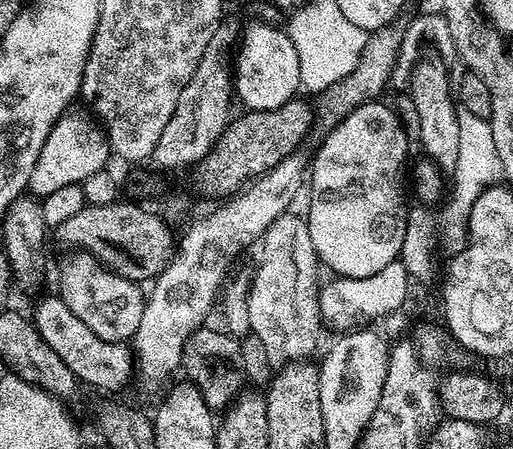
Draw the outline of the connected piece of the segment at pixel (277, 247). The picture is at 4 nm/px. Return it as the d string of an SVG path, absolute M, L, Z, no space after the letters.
M295 211L284 213L264 233L260 266L247 286L248 327L260 340L264 353L279 367L289 361L311 358L320 341L321 266L310 239L308 222Z

